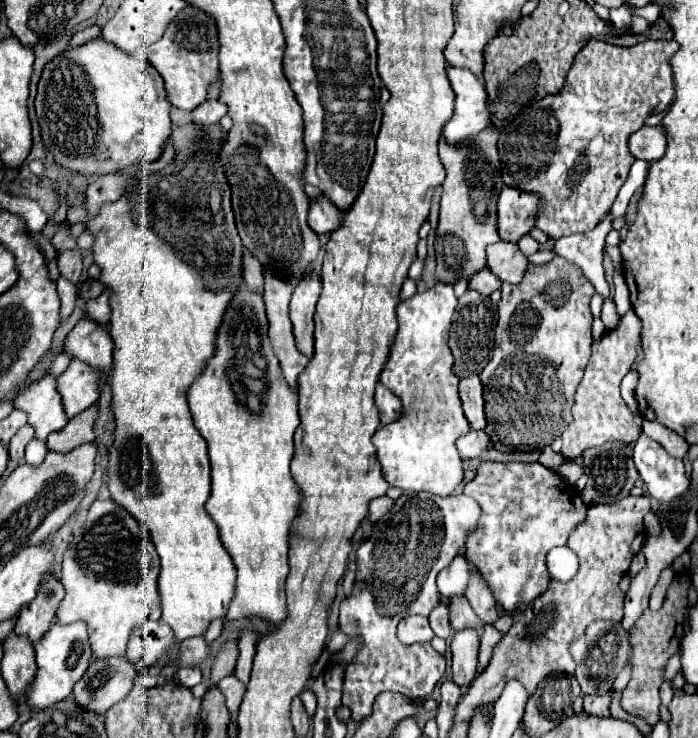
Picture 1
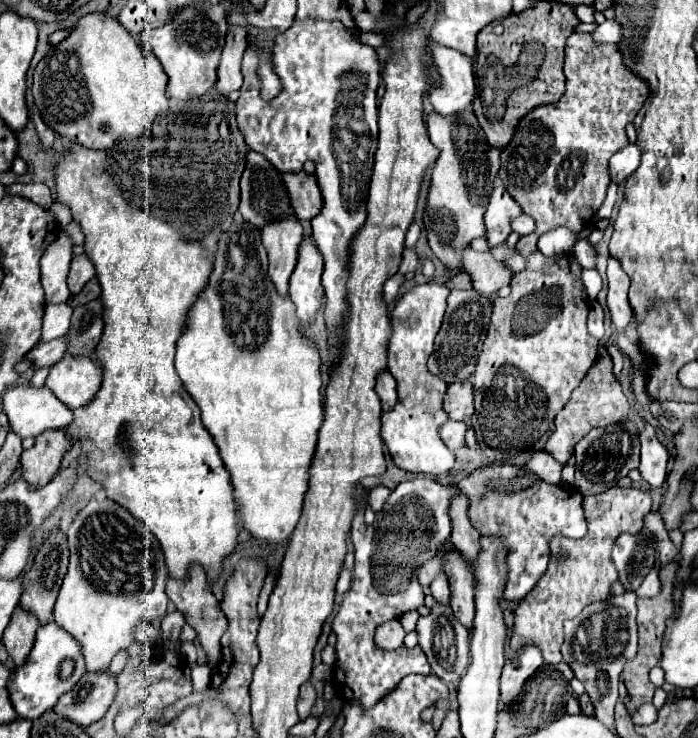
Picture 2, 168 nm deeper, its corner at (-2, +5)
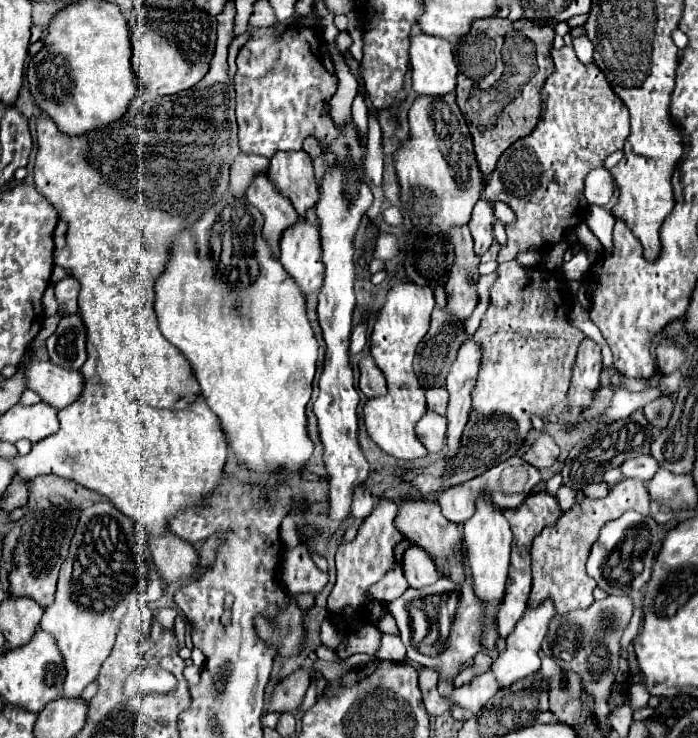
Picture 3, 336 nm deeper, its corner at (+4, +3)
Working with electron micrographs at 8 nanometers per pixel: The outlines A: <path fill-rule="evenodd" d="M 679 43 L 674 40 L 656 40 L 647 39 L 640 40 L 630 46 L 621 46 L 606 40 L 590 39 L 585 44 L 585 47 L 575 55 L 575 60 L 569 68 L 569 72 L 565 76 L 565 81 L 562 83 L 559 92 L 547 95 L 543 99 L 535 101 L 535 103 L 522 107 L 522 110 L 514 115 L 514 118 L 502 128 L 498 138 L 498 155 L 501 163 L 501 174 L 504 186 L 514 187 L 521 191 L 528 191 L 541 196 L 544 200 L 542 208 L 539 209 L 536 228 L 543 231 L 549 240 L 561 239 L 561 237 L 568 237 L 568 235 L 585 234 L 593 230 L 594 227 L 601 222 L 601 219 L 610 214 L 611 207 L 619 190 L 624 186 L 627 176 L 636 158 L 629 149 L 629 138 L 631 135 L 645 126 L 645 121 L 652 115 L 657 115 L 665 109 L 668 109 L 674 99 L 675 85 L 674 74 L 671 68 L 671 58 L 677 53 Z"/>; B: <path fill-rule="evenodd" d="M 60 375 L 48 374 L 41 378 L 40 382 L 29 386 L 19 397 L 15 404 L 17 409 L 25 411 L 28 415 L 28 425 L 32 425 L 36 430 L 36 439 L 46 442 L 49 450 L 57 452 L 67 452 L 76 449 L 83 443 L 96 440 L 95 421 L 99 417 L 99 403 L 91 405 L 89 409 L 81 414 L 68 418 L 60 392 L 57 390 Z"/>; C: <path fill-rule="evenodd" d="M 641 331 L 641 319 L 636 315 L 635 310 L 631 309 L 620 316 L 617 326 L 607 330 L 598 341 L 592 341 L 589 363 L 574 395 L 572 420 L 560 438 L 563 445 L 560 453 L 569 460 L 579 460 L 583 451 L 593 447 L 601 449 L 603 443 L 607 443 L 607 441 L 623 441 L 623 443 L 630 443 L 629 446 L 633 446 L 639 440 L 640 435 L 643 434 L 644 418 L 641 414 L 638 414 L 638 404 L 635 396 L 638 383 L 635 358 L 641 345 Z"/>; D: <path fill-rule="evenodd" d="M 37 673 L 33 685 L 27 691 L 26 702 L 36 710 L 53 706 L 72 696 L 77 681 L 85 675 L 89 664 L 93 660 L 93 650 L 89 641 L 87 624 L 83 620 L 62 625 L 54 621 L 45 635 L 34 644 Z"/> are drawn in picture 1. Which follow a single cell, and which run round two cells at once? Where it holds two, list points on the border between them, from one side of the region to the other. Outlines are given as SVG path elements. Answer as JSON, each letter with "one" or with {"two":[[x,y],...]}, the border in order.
{"A":"one","B":{"two":[[70,419],[62,428],[51,433],[46,438],[46,442]]},"C":{"two":[[634,366],[620,381],[619,389],[622,399],[637,412]]},"D":"one"}

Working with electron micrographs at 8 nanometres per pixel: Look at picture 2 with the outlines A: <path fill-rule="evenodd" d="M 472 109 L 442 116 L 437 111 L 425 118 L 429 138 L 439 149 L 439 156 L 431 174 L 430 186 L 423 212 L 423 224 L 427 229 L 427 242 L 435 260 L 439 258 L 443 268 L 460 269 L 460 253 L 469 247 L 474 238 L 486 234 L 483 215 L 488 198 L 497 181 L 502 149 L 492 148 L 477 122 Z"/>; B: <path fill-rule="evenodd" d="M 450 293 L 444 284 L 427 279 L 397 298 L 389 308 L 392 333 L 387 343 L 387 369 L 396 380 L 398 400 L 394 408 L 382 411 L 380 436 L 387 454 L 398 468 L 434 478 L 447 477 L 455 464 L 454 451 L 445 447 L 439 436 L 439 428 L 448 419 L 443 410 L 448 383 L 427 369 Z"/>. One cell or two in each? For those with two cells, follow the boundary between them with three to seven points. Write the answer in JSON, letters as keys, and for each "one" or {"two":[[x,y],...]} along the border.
{"A":"one","B":"one"}

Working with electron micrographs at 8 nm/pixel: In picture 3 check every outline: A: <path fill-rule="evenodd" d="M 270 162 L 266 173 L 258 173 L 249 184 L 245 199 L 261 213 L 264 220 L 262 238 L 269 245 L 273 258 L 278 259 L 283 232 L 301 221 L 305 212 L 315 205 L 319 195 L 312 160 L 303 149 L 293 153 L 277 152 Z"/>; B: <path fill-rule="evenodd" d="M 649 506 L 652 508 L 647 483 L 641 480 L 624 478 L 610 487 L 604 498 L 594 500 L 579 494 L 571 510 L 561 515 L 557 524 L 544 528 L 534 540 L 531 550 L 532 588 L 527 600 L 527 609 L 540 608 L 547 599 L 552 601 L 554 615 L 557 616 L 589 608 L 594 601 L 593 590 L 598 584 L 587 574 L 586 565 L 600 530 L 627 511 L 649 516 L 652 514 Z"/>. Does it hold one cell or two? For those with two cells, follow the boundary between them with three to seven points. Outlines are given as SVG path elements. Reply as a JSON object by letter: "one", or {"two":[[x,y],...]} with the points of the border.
{"A":{"two":[[266,173],[267,178],[290,201],[292,207],[302,217]]},"B":"one"}

